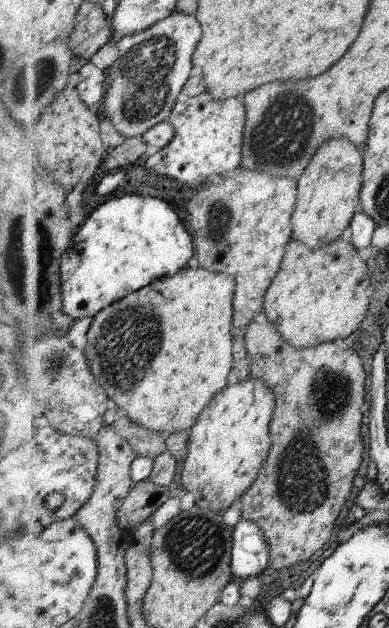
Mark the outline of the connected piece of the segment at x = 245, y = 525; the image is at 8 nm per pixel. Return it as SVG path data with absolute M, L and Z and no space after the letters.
M242 520L233 537L233 580L223 593L225 604L238 605L245 599L241 580L260 577L271 563L271 547L266 532L252 520Z

